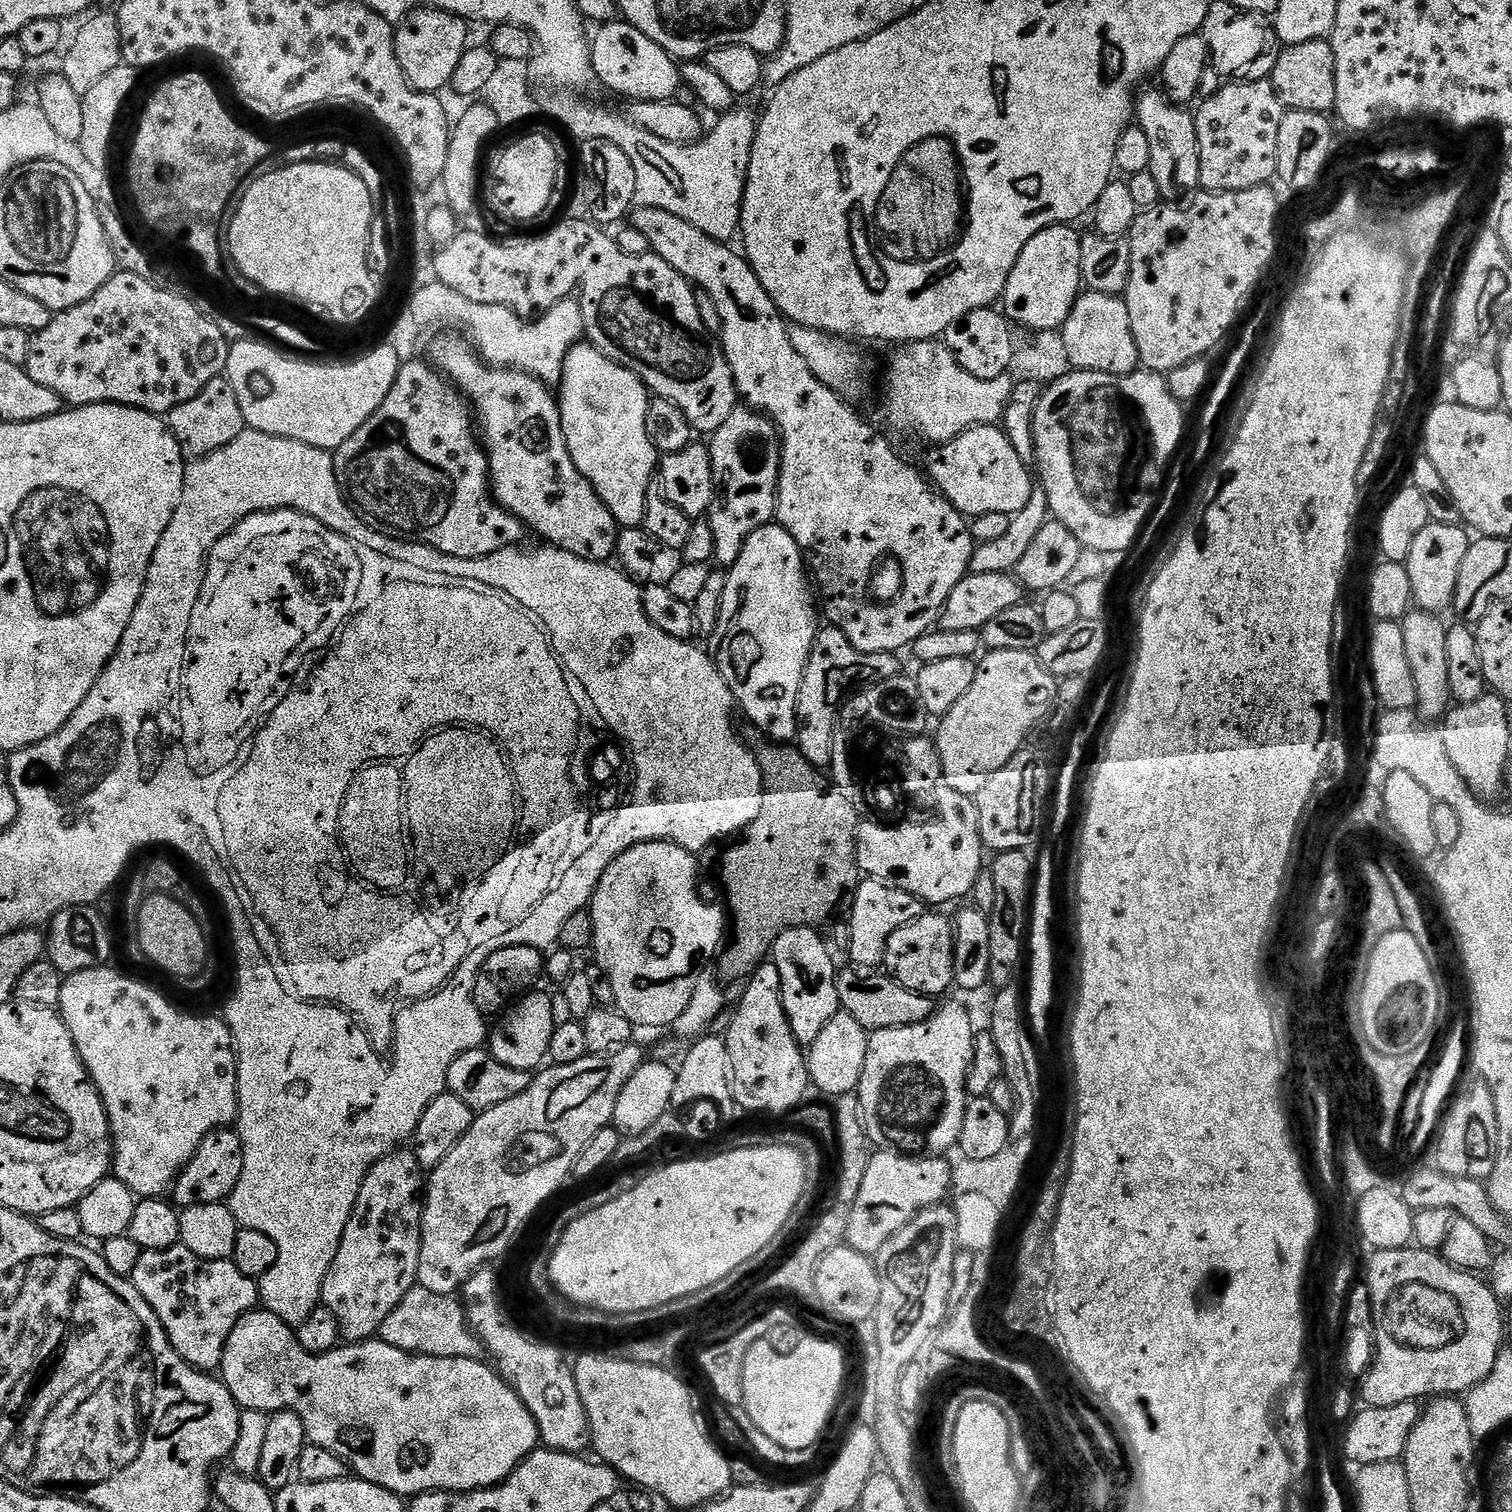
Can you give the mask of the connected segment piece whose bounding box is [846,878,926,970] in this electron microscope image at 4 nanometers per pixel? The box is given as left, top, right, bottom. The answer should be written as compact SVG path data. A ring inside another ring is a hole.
M871 878L861 879L851 900L852 920L847 921L850 938L846 952L847 955L852 955L851 963L855 967L865 970L876 970L883 965L886 942L890 934L894 934L894 930L917 920L926 912L924 901L919 900L914 894L906 894L906 890L898 890L894 886Z

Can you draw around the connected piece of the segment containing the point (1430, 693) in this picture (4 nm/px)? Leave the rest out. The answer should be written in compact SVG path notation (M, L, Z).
M1412 610L1399 621L1402 638L1406 642L1406 662L1410 662L1410 674L1414 674L1416 708L1419 715L1428 722L1439 721L1453 703L1450 694L1450 666L1446 663L1448 628L1440 620L1443 619L1437 613Z

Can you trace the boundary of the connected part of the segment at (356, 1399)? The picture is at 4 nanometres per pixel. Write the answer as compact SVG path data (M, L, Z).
M253 1310L241 1318L238 1326L234 1326L234 1330L230 1330L230 1338L226 1338L226 1350L222 1354L218 1376L228 1387L241 1409L267 1414L273 1412L298 1414L298 1418L302 1418L302 1426L308 1435L308 1444L317 1444L322 1446L322 1450L330 1450L330 1454L338 1454L338 1458L342 1458L359 1479L382 1486L402 1498L415 1498L426 1492L478 1492L486 1488L495 1488L529 1454L535 1452L541 1443L538 1426L530 1410L522 1402L522 1398L507 1384L495 1367L487 1363L484 1365L482 1361L483 1359L480 1358L471 1360L470 1358L418 1356L398 1350L378 1338L348 1342L343 1346L331 1348L329 1352L307 1352L298 1342L293 1325L284 1324L282 1318L278 1318L273 1312Z

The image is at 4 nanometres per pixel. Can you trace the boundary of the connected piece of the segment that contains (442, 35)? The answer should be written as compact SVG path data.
M418 8L415 12L409 12L407 18L400 21L396 28L396 57L408 83L420 92L443 93L443 88L447 89L451 85L454 69L458 67L458 62L462 62L465 48L469 47L468 28L470 28L469 21L452 12L443 12L437 8Z

